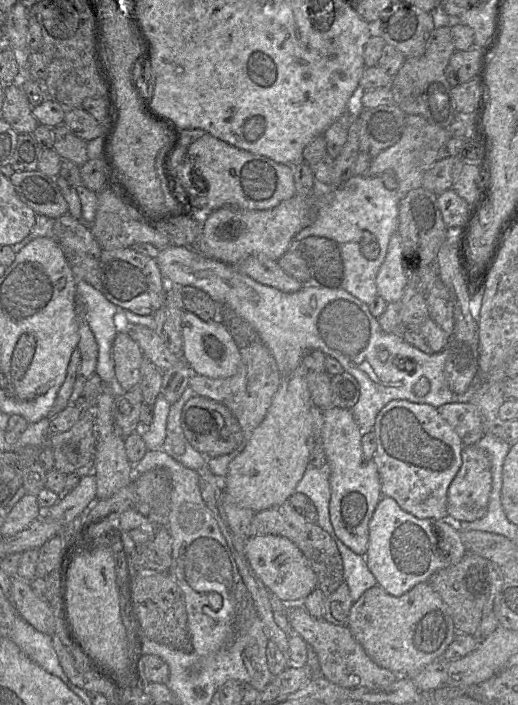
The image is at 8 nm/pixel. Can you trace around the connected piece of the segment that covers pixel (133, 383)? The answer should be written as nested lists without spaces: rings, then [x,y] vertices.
[[[125,332],[117,333],[112,345],[112,355],[120,387],[126,392],[137,387],[141,379],[140,368],[144,358],[138,343]]]

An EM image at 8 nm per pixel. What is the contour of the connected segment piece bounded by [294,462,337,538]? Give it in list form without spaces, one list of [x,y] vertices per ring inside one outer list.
[[[327,462],[319,468],[308,464],[294,492],[302,493],[309,498],[317,511],[316,524],[330,537],[337,538],[329,516],[330,473],[330,466]]]

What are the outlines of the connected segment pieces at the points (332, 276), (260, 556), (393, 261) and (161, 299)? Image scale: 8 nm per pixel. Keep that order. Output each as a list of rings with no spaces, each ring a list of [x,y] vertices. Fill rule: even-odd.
[[[309,236],[295,243],[293,248],[307,261],[314,284],[341,287],[344,267],[339,244],[325,237]]]
[[[278,535],[247,537],[244,553],[253,573],[266,589],[286,604],[300,604],[318,587],[317,577],[299,548]]]
[[[396,231],[390,238],[388,251],[376,277],[378,295],[387,303],[400,301],[407,287],[402,266],[403,242]]]
[[[132,248],[102,250],[101,293],[116,306],[141,316],[153,315],[165,302],[167,285],[155,259]]]

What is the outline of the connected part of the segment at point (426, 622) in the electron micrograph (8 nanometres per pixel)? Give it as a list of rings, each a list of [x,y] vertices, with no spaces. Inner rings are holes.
[[[429,581],[416,584],[401,596],[390,595],[380,585],[367,589],[359,599],[353,602],[347,627],[355,640],[376,664],[398,676],[414,676],[423,667],[441,656],[457,634],[447,605]]]

